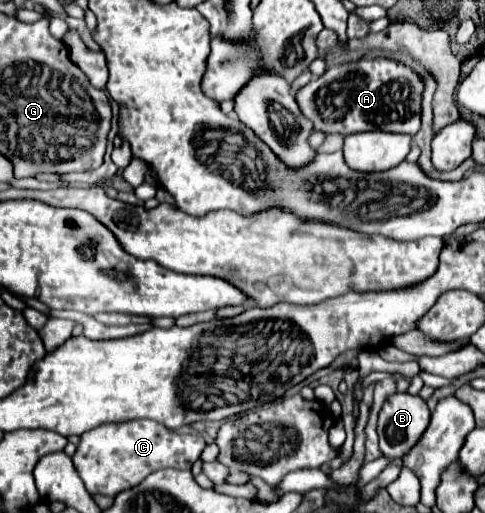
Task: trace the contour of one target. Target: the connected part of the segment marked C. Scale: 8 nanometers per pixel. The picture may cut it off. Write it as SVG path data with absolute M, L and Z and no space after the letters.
M132 420L120 424L98 426L80 436L78 448L72 456L74 468L90 494L116 496L120 490L138 486L148 474L162 468L188 470L200 458L204 440L192 434L178 434L154 420Z

